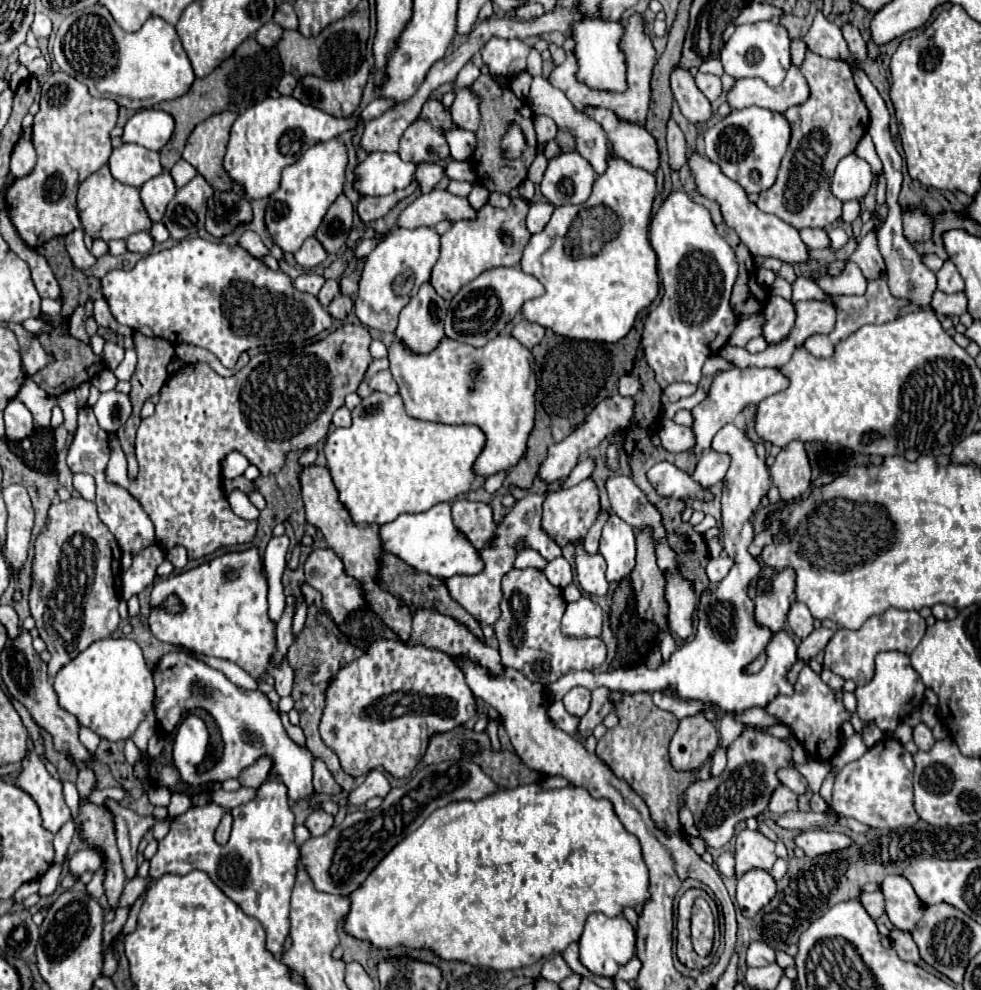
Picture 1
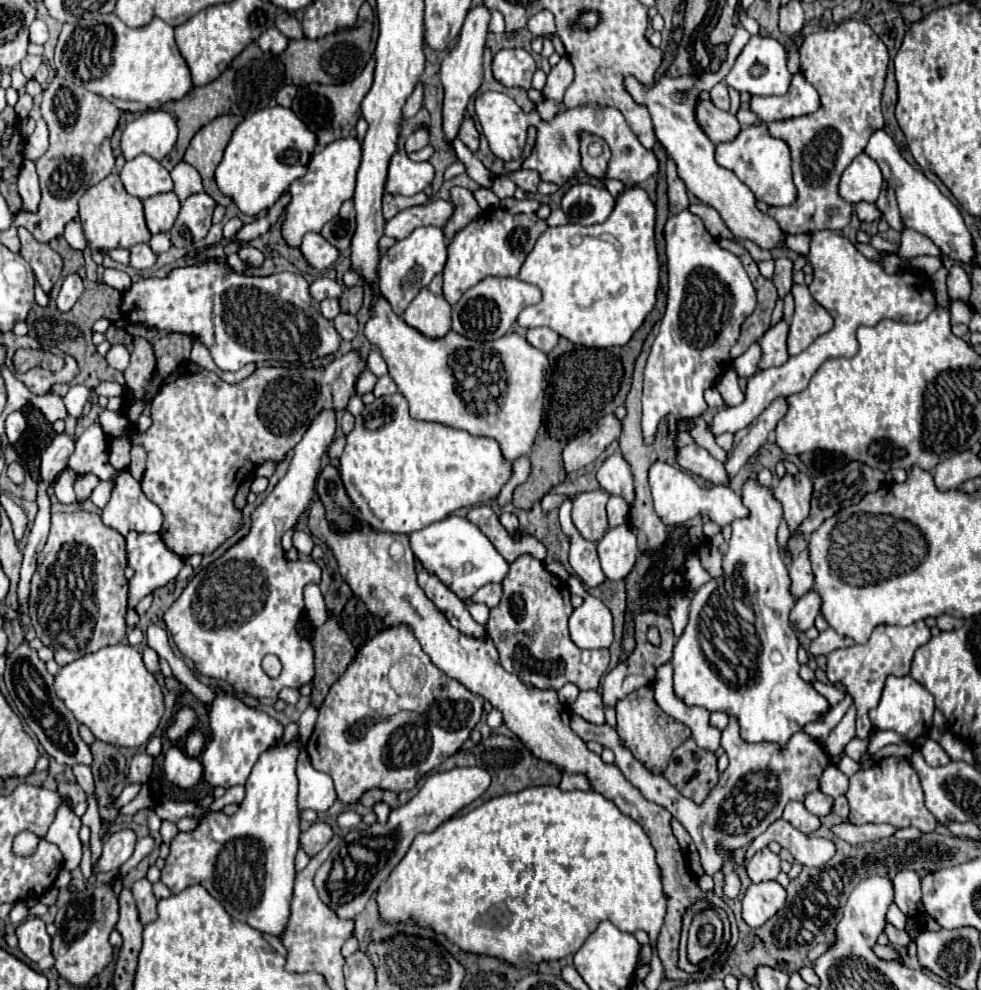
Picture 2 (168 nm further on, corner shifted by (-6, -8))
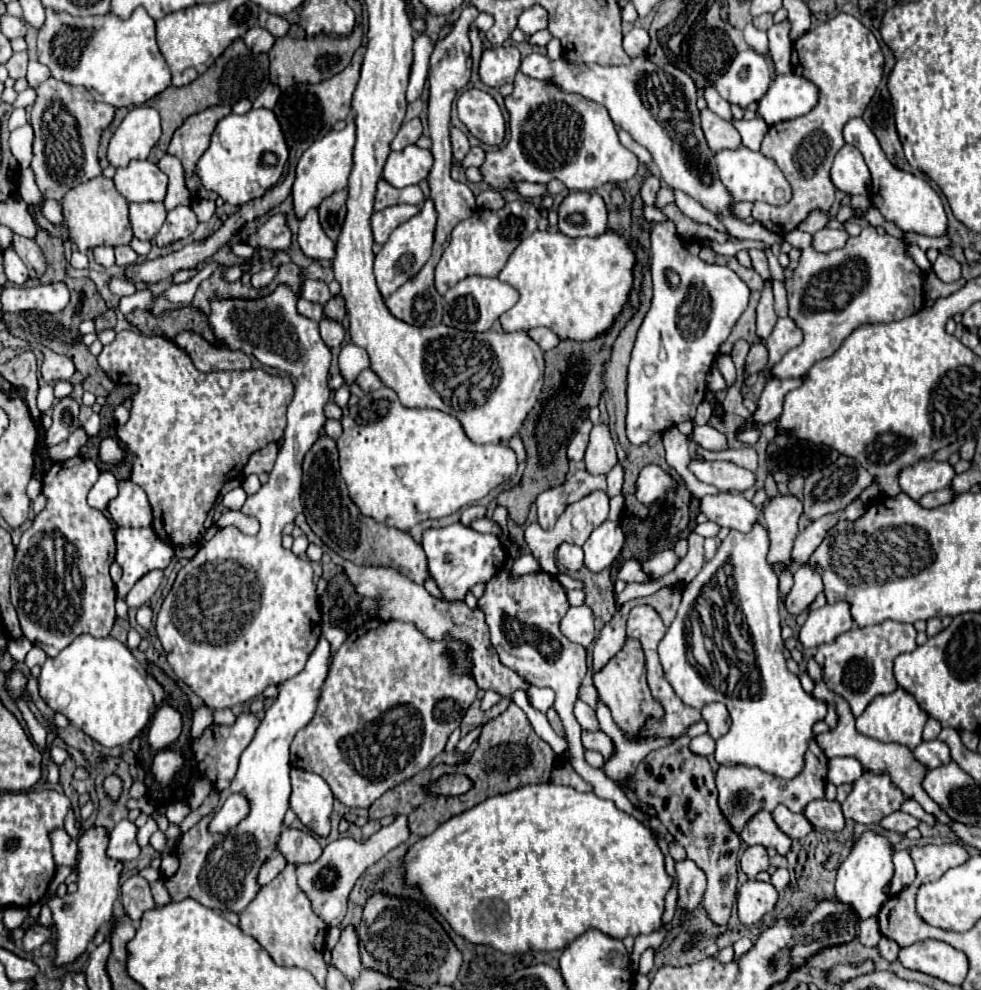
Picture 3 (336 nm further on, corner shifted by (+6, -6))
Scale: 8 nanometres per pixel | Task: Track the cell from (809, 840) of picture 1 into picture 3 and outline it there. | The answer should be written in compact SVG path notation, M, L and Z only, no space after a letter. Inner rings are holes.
M762 810L758 812L740 832L740 838L750 846L750 844L760 844L766 848L774 848L778 854L786 856L792 848L792 840L776 826L772 820L772 814Z

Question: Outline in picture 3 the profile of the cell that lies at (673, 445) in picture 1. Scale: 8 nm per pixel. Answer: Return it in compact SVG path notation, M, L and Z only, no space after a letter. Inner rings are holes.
M690 460L690 472L706 484L716 486L718 490L736 490L744 492L754 486L754 474L746 468L738 468L732 462L708 462L708 460Z

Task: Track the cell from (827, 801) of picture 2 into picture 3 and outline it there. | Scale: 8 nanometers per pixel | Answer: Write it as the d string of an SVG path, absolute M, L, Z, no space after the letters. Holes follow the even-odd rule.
M826 798L822 800L812 800L804 812L802 812L814 828L826 828L832 832L838 832L844 828L844 816L840 810L838 802L830 802Z

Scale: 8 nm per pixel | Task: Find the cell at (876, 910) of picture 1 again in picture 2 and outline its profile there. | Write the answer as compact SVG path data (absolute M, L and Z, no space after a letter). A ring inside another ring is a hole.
M886 924L884 932L888 934L890 942L892 942L892 944L896 944L896 946L908 946L908 944L910 944L910 936L908 936L906 932L900 932L900 930L896 930L892 924Z

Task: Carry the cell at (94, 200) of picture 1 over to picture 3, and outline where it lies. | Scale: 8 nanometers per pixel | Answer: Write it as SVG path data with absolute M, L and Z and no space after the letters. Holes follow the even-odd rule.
M96 176L84 184L74 186L62 200L64 220L70 232L70 240L78 246L78 250L86 252L96 246L120 246L130 244L134 238L132 226L128 220L128 202L116 190L114 182L106 176Z

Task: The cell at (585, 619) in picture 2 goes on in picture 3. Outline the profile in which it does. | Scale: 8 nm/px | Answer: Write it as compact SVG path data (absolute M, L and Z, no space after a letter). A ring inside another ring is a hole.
M586 604L570 606L560 622L560 630L568 640L588 646L594 642L594 612Z

